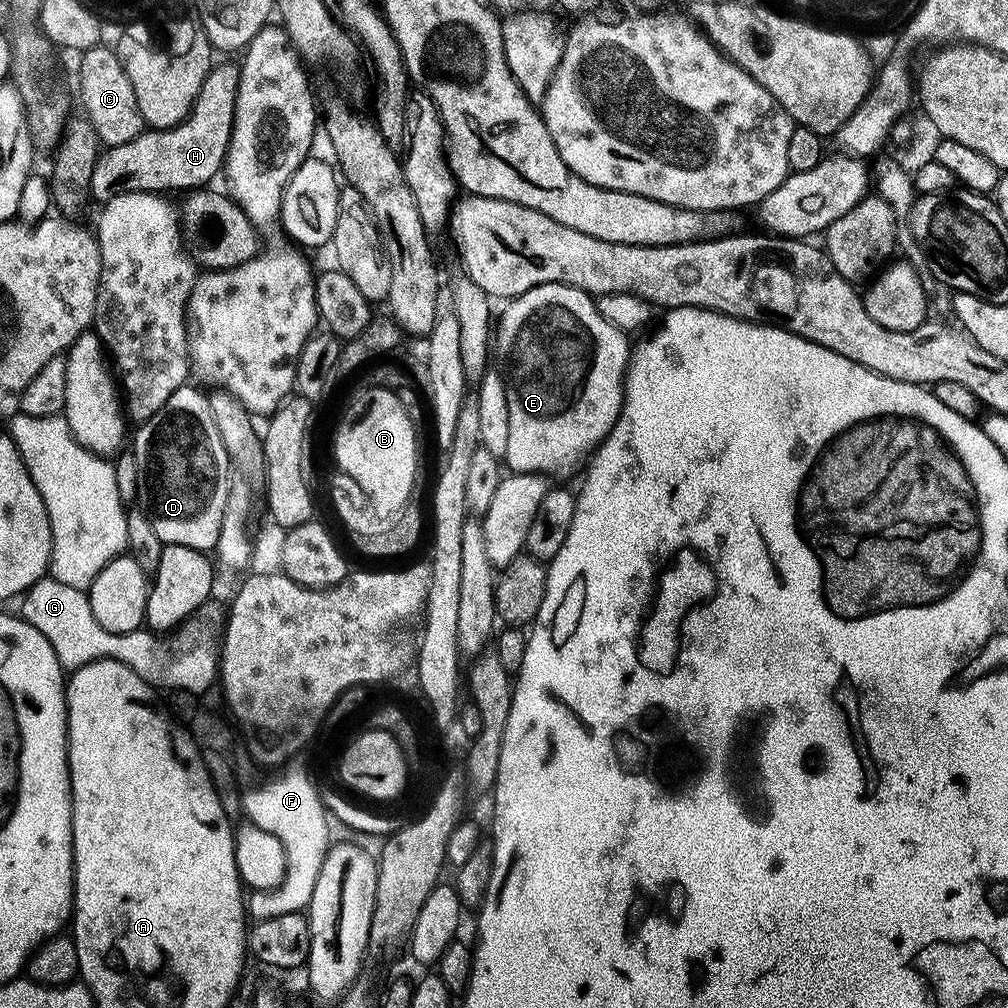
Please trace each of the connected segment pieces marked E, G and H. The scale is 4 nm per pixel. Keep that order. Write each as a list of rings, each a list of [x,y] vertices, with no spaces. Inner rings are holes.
[[[543,284],[534,286],[534,290],[526,290],[526,294],[511,297],[507,301],[504,313],[499,313],[498,323],[494,328],[494,352],[500,356],[505,356],[508,361],[502,365],[502,375],[505,384],[506,406],[509,407],[509,428],[510,438],[507,443],[506,452],[503,459],[508,462],[513,473],[534,472],[537,474],[553,474],[552,472],[564,472],[567,468],[572,468],[580,460],[580,455],[584,451],[595,449],[600,441],[607,436],[608,431],[616,425],[616,420],[620,416],[620,407],[624,404],[624,377],[628,371],[628,361],[630,359],[629,337],[618,326],[611,324],[596,309],[596,300],[583,292],[580,288],[566,286],[565,284]]]
[[[45,576],[25,592],[21,617],[43,634],[54,647],[60,667],[75,670],[96,660],[120,661],[130,666],[153,689],[184,689],[202,696],[219,677],[219,645],[217,637],[204,620],[191,617],[181,624],[178,650],[170,652],[158,644],[157,635],[149,629],[139,628],[128,633],[108,632],[99,624],[90,606],[87,593],[80,588],[63,585],[51,576]]]
[[[209,71],[202,80],[202,90],[198,94],[195,106],[192,107],[191,114],[188,115],[187,120],[184,123],[178,125],[176,128],[166,128],[163,130],[145,130],[141,132],[138,138],[134,138],[130,142],[126,142],[122,146],[114,146],[113,148],[105,147],[103,151],[99,153],[96,160],[96,165],[93,170],[93,178],[91,184],[91,199],[97,202],[103,202],[111,198],[111,196],[117,196],[120,192],[155,192],[157,194],[173,194],[172,192],[180,192],[179,194],[187,193],[189,190],[200,190],[208,184],[217,175],[221,175],[222,169],[224,167],[224,161],[226,159],[225,153],[222,151],[222,140],[220,144],[220,104],[235,101],[236,90],[237,90],[238,80],[235,75],[228,76],[224,80],[224,84],[220,84],[220,76],[216,72]]]

